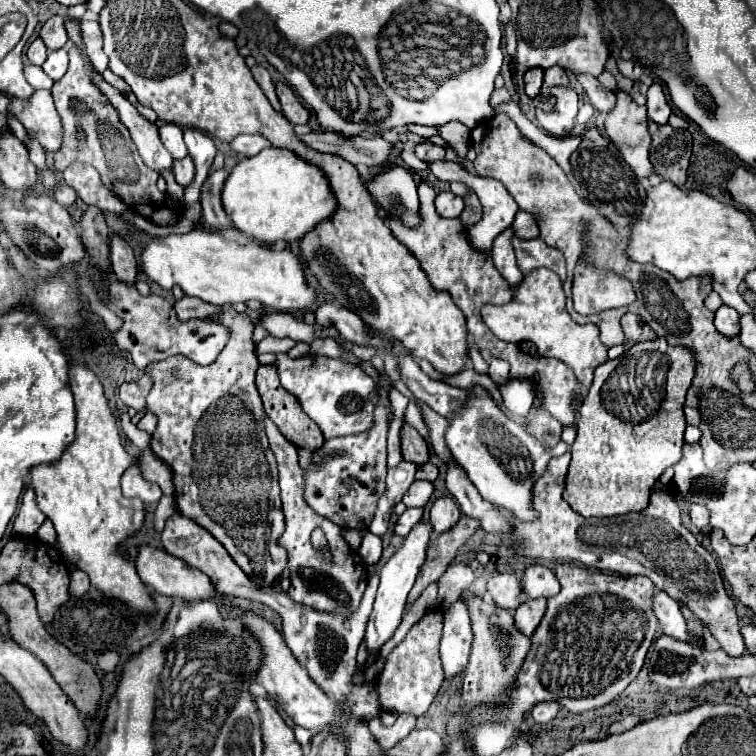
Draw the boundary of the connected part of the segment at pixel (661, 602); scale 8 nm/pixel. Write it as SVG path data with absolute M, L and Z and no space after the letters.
M656 590L652 596L652 610L664 634L686 644L692 644L696 648L704 648L704 640L688 630L686 618L680 612L680 604L674 598L668 598L668 594L664 594L662 590Z

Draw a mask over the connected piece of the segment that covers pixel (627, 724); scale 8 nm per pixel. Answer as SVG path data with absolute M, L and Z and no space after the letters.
M624 714L616 724L612 724L610 726L610 734L614 734L614 732L626 732L628 728L634 728L638 722L642 722L642 718L640 716L634 716L634 714Z

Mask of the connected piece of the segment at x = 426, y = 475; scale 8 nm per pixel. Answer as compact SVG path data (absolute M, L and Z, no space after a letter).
M426 462L426 464L420 464L418 470L416 470L416 478L420 480L428 480L428 482L434 482L438 476L438 468L434 462Z

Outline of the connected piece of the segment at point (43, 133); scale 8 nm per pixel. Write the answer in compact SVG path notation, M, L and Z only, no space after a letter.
M34 90L28 100L20 100L12 94L6 96L10 98L8 114L20 120L22 126L30 134L34 134L34 138L42 144L44 150L56 152L62 144L64 130L50 90Z

